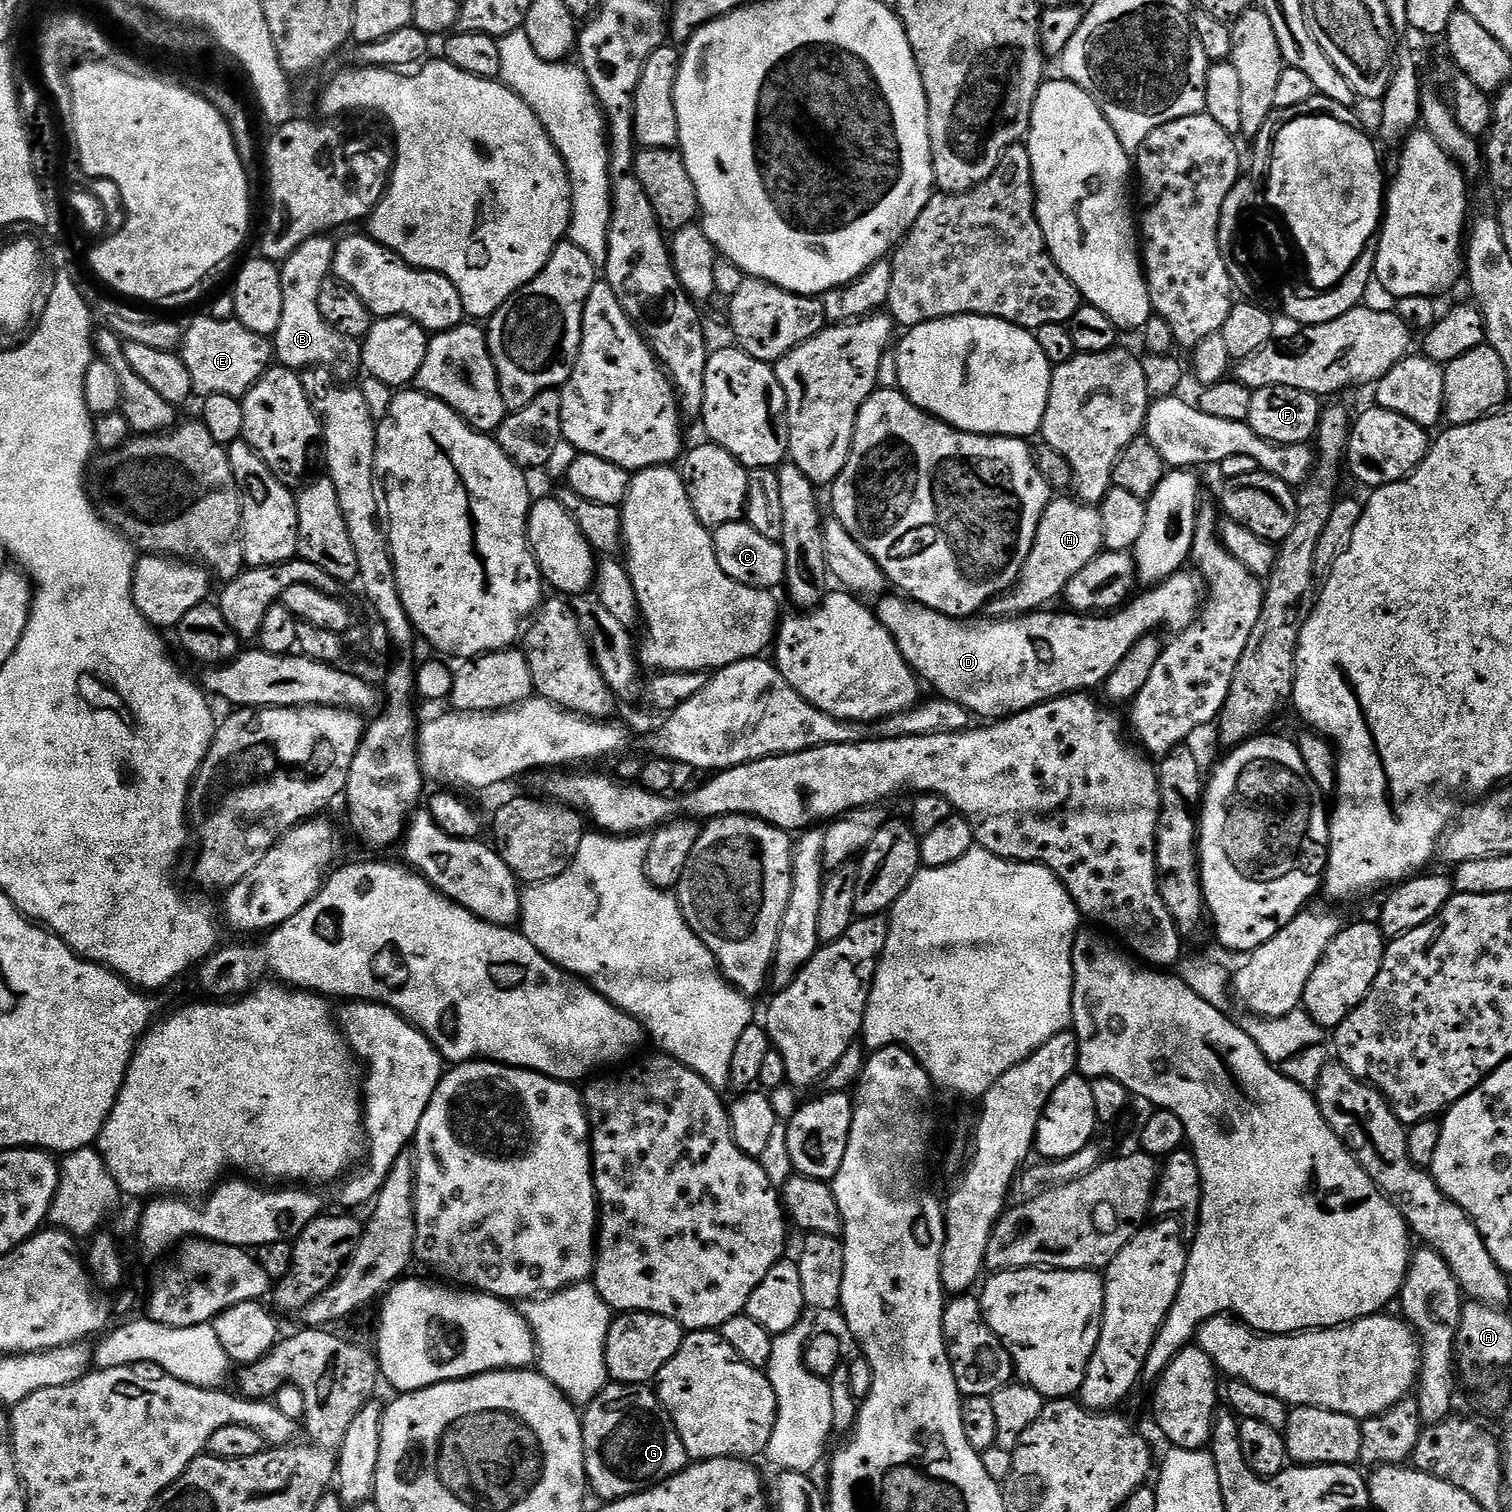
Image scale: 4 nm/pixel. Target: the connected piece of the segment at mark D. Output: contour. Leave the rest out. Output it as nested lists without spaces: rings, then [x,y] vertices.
[[[1188,570],[1175,572],[1168,580],[1149,587],[1141,596],[1133,595],[1123,606],[1107,614],[1037,610],[1019,618],[983,618],[975,622],[935,612],[922,604],[909,602],[903,595],[895,595],[879,597],[877,604],[880,605],[875,605],[874,611],[882,626],[894,638],[913,672],[918,674],[925,685],[933,684],[943,699],[958,702],[969,713],[976,715],[977,712],[985,716],[985,721],[995,722],[1022,712],[1025,708],[1053,700],[1056,696],[1099,689],[1118,666],[1118,662],[1130,654],[1140,639],[1160,630],[1156,628],[1172,628],[1173,633],[1183,632],[1195,622],[1202,607],[1202,580],[1199,575]]]

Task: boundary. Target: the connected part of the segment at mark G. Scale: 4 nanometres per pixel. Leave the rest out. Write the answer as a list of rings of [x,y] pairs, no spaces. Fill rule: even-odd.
[[[608,1383],[606,1387],[598,1394],[598,1398],[594,1398],[582,1412],[582,1438],[584,1439],[584,1469],[588,1475],[588,1483],[591,1491],[597,1492],[601,1496],[601,1501],[611,1502],[613,1500],[621,1500],[627,1496],[633,1496],[639,1492],[645,1492],[646,1489],[652,1488],[656,1484],[666,1482],[674,1474],[684,1471],[690,1463],[690,1457],[686,1446],[682,1442],[682,1438],[678,1434],[678,1430],[674,1426],[674,1422],[670,1418],[670,1414],[660,1405],[660,1398],[656,1395],[651,1387],[642,1384],[617,1384]]]

